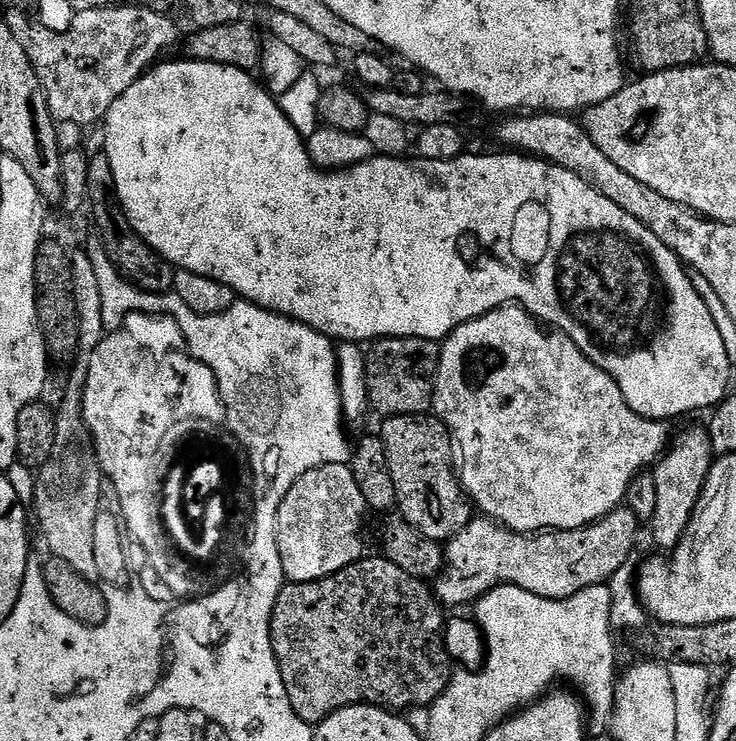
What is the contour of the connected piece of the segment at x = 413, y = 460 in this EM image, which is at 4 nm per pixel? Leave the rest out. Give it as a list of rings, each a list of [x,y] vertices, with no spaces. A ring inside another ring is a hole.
[[[435,415],[423,416],[389,416],[383,421],[384,425],[378,429],[380,441],[386,446],[386,458],[390,462],[390,478],[394,478],[396,491],[396,508],[403,516],[403,523],[428,524],[428,508],[436,506],[438,498],[438,512],[446,524],[466,525],[474,518],[474,508],[464,489],[460,486],[457,469],[452,469],[452,456],[454,460],[454,444],[450,439],[448,427]],[[426,456],[426,476],[422,476],[422,464]],[[428,484],[434,486],[432,500],[424,500],[424,488]]]

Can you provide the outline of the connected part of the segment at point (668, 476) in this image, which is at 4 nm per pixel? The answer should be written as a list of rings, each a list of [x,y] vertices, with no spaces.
[[[700,427],[682,433],[677,440],[675,437],[666,455],[655,465],[651,475],[654,478],[654,490],[658,494],[658,507],[654,510],[650,528],[652,528],[652,536],[656,539],[657,546],[660,547],[657,549],[673,550],[682,542],[692,521],[694,510],[700,501],[702,490],[708,481],[713,463],[712,442],[707,431]]]

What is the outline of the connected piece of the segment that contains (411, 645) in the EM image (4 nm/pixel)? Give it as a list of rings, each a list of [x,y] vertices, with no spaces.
[[[362,558],[356,564],[338,570],[338,574],[321,580],[305,584],[285,583],[278,594],[277,605],[274,606],[272,614],[274,654],[278,662],[278,670],[282,674],[282,682],[286,686],[286,694],[290,698],[290,706],[294,706],[298,718],[302,718],[310,725],[319,724],[330,714],[337,712],[339,708],[349,708],[355,704],[370,704],[385,710],[428,708],[444,693],[446,686],[452,681],[454,664],[445,651],[446,612],[440,601],[430,591],[429,585],[415,576],[406,574],[406,570],[398,570],[398,566],[394,566],[394,562],[390,562],[387,558],[368,559]]]

